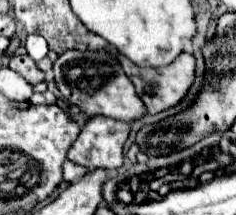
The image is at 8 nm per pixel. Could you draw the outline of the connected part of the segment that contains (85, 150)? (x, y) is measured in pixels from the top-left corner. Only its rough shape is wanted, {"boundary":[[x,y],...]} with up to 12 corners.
{"boundary":[[88,119],[68,159],[92,169],[122,167],[130,123]]}

